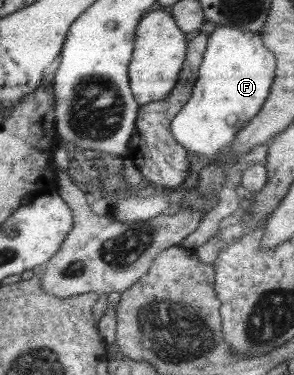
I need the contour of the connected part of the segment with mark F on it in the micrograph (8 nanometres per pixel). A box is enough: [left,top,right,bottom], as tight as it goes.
[171,26,276,160]

